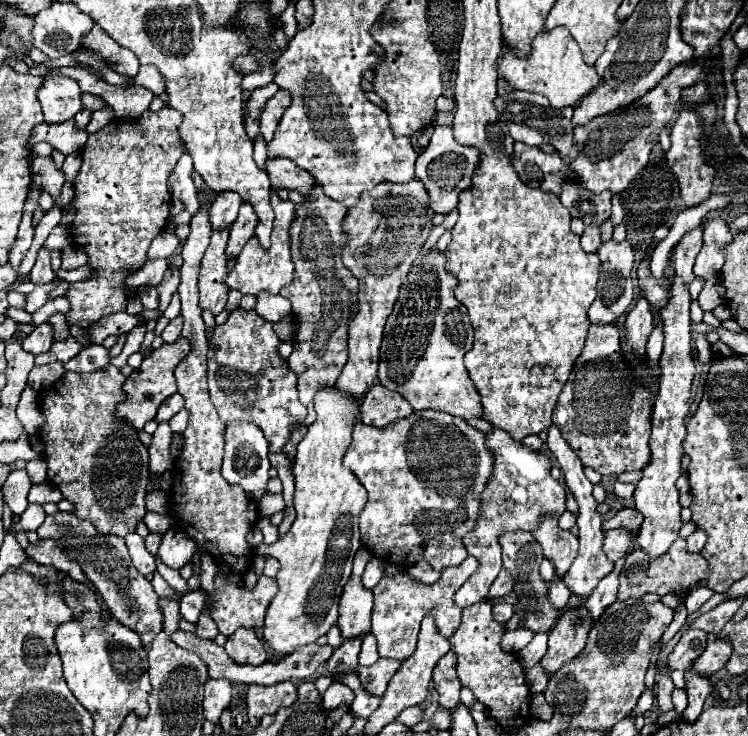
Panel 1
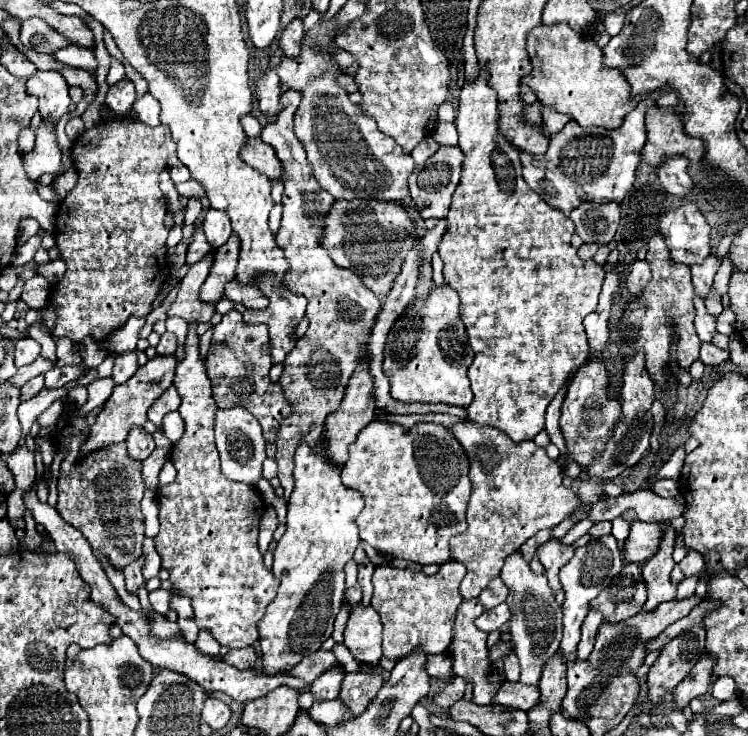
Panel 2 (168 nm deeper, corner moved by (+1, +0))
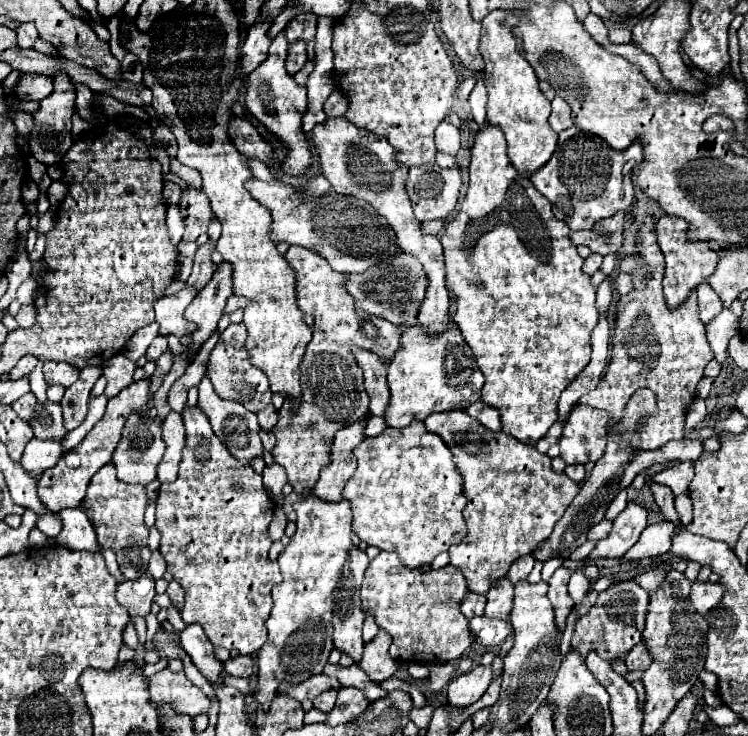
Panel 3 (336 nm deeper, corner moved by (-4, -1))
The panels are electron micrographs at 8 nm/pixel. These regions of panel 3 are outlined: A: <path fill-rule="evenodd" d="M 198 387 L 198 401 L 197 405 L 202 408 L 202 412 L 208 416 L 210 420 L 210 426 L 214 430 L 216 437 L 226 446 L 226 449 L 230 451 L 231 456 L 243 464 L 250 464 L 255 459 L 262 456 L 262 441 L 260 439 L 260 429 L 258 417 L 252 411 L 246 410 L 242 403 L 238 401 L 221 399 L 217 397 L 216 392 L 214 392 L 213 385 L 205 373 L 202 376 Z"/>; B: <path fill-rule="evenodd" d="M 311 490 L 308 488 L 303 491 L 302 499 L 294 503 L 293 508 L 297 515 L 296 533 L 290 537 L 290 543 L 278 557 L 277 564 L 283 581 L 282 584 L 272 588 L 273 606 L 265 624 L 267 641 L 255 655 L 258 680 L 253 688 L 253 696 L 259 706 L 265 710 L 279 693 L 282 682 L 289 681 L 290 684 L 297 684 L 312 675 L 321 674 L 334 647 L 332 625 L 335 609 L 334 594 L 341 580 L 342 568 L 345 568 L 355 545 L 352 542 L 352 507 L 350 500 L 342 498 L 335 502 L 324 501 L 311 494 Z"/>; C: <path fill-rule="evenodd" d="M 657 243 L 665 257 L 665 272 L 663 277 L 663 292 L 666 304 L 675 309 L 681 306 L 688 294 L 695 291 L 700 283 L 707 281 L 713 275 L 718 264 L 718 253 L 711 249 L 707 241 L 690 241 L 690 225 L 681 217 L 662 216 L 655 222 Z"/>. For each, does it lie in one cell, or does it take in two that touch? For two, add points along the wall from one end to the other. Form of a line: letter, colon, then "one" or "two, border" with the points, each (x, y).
A: one
B: one
C: one

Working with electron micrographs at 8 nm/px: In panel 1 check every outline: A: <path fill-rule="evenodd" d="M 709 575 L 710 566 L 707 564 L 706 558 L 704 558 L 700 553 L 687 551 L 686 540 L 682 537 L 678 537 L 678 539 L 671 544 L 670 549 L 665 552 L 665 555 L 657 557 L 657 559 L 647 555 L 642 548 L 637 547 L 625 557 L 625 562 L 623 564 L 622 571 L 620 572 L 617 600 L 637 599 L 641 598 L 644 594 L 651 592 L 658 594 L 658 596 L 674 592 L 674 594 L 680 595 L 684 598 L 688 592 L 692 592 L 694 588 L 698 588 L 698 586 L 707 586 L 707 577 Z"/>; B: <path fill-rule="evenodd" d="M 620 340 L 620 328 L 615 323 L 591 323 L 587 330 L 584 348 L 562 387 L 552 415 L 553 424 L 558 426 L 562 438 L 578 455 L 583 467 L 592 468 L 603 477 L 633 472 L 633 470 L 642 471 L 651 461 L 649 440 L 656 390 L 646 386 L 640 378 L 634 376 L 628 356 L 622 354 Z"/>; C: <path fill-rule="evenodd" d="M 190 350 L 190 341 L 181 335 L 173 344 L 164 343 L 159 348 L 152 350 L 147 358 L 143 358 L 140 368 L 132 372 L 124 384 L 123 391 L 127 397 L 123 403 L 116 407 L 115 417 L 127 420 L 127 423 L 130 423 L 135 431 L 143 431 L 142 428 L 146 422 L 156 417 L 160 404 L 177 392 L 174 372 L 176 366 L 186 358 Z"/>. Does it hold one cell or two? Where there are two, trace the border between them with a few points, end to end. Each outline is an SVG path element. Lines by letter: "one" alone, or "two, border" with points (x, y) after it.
A: one
B: one
C: one

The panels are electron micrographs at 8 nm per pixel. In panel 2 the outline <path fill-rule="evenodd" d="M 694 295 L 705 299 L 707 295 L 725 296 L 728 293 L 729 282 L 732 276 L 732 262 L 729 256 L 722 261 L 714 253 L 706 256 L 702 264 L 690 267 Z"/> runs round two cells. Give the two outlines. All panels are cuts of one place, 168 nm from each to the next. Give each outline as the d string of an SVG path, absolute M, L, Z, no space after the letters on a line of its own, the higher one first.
M712 253L706 256L702 264L694 264L694 266L690 267L694 295L699 296L701 299L705 299L709 295L717 269L721 264L722 261Z
M724 256L722 264L719 266L719 269L717 269L709 295L719 295L719 297L725 296L728 293L731 276L732 262L729 256Z

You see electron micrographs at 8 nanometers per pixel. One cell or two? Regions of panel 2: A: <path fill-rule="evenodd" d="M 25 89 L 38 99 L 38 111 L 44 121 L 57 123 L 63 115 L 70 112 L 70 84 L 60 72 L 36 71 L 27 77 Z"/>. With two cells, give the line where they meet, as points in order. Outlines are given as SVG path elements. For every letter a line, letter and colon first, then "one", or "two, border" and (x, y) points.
A: one

